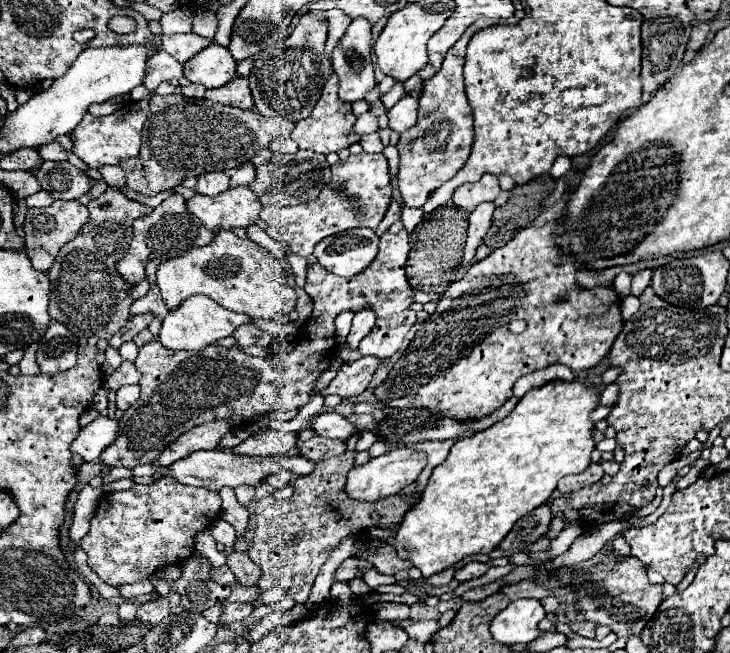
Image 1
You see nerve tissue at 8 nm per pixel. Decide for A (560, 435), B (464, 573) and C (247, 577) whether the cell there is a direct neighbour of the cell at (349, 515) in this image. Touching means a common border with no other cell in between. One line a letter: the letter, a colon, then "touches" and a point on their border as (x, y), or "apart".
A: touches (407, 512)
B: apart
C: touches (257, 565)

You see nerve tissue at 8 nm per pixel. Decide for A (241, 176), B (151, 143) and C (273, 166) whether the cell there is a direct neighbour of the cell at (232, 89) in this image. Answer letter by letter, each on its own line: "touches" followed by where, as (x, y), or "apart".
A: apart
B: touches (228, 105)
C: apart

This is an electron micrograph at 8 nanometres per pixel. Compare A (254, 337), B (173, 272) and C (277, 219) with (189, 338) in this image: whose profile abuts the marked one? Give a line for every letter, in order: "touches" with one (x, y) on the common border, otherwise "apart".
A: touches (241, 326)
B: touches (213, 301)
C: apart

